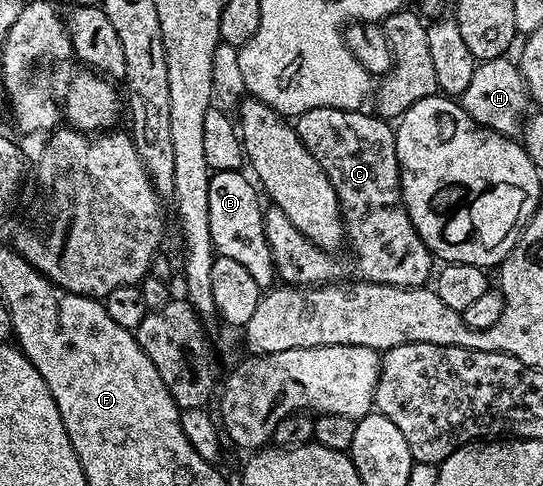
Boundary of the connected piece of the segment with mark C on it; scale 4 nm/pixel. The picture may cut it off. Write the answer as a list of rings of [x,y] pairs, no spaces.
[[[316,107],[304,111],[296,119],[298,137],[304,147],[320,163],[336,191],[338,205],[342,208],[344,231],[355,253],[358,269],[365,282],[395,285],[398,288],[421,288],[432,275],[433,256],[411,222],[402,201],[401,173],[394,146],[395,128],[389,120],[361,110]]]

